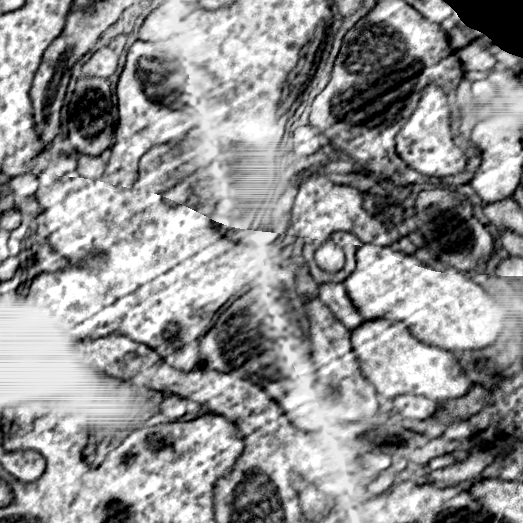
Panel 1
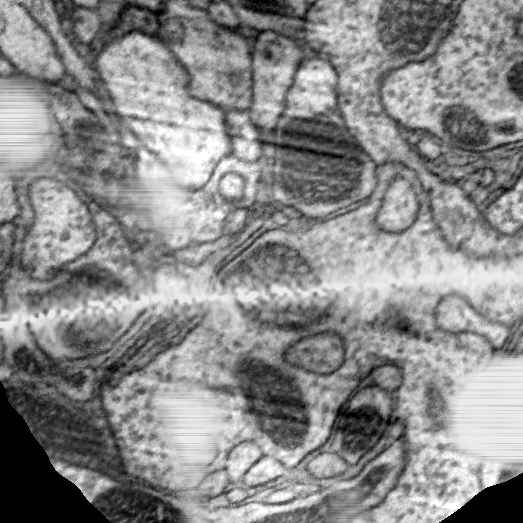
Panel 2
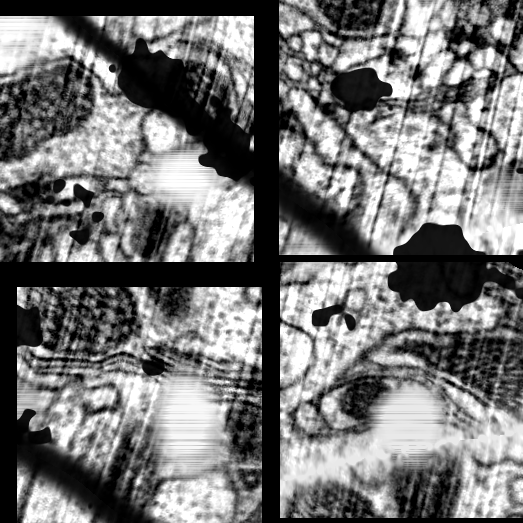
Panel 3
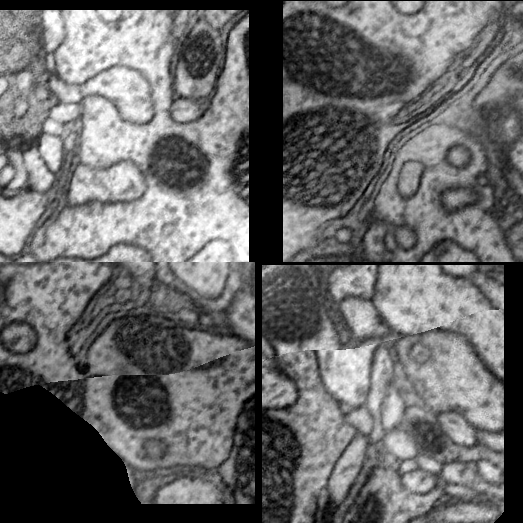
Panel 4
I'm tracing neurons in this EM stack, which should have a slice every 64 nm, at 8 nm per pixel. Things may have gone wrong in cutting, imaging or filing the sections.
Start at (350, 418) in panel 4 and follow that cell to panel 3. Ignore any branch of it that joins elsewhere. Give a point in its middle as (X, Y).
(142, 177)

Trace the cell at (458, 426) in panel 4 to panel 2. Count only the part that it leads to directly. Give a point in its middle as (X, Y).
(220, 11)

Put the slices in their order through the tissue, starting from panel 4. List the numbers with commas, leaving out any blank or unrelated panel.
4, 3, 2, 1

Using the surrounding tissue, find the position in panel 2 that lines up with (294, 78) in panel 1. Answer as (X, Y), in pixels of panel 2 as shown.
(172, 343)

